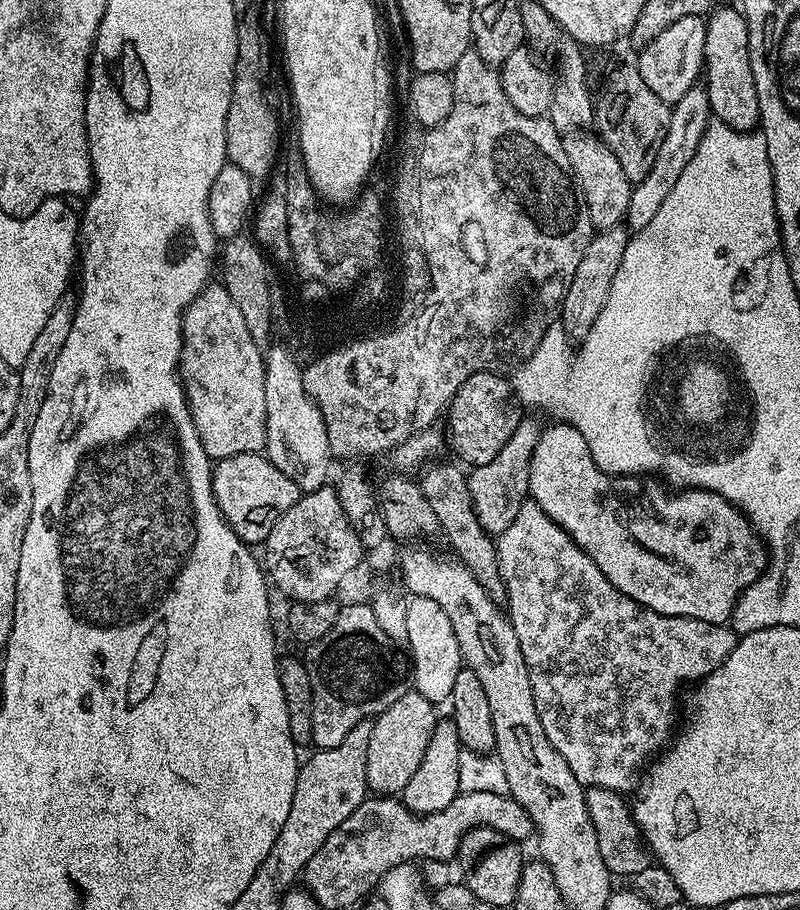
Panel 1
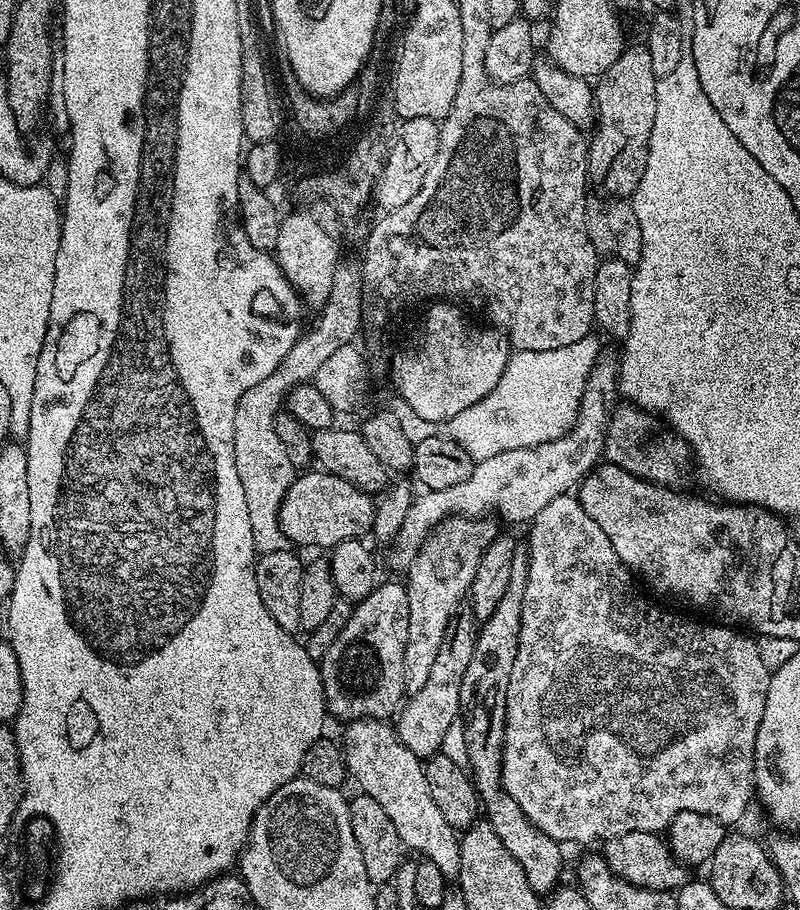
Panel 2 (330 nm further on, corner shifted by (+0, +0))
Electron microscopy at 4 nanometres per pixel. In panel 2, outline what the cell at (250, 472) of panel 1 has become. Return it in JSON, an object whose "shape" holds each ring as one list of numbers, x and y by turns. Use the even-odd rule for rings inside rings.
{"shape":[[312,471,295,477,280,507,280,525,289,541,293,545,304,543,331,550,338,543,363,537,363,532,371,533,376,510,373,497,331,472]]}

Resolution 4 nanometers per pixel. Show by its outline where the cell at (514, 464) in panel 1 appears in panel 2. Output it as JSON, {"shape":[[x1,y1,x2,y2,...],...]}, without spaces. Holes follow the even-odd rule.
{"shape":[[471,516,449,517,428,533,412,565,406,569,406,587,408,589,408,637,406,650,402,656,404,666,404,691,408,696,418,694,430,678,430,670,438,659,438,650,448,637,454,617,461,611,469,588,474,582,479,560,487,547,502,528,495,519,473,518]]}

